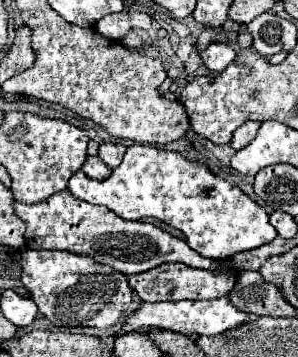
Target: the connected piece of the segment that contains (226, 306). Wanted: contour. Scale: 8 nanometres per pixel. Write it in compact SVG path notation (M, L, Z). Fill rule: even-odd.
M217 298L217 300L181 300L177 302L157 302L157 304L143 304L137 312L133 312L127 322L123 324L123 328L117 334L125 334L125 332L135 332L141 330L143 326L147 328L163 328L163 330L173 330L173 332L181 332L181 334L199 334L199 336L213 336L213 334L223 334L225 330L231 330L243 322L251 320L249 314L237 310L231 300L225 298Z

